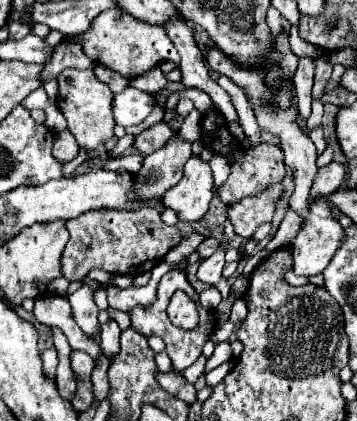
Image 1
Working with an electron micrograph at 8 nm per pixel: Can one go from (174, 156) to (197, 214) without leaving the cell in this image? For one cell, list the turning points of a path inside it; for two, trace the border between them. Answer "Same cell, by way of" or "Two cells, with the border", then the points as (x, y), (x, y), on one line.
Two cells, with the border (160, 201), (165, 192), (176, 186), (179, 180), (182, 180), (186, 161), (192, 156)

